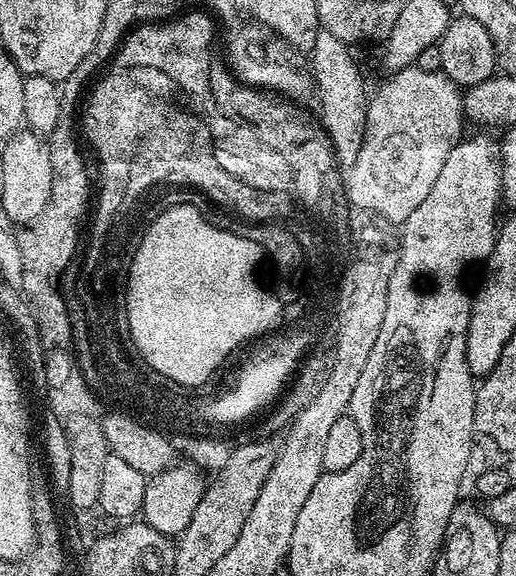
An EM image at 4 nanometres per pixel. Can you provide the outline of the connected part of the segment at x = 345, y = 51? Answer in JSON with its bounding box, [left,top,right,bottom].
[309,28,369,170]

